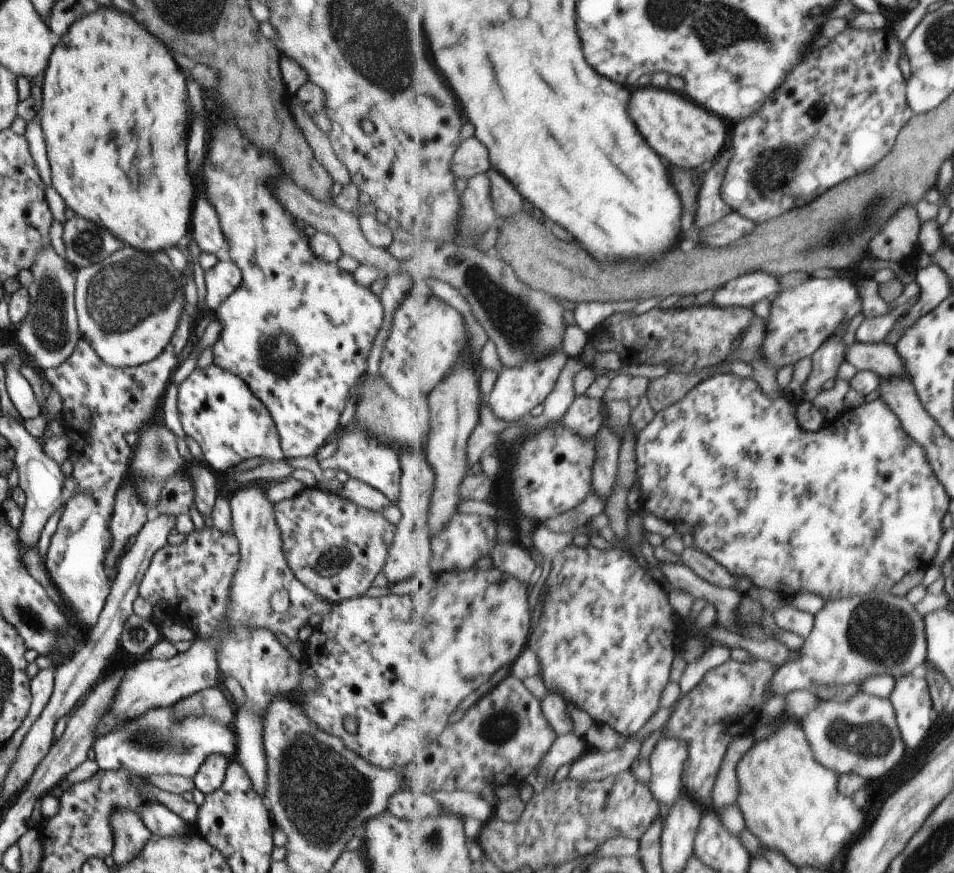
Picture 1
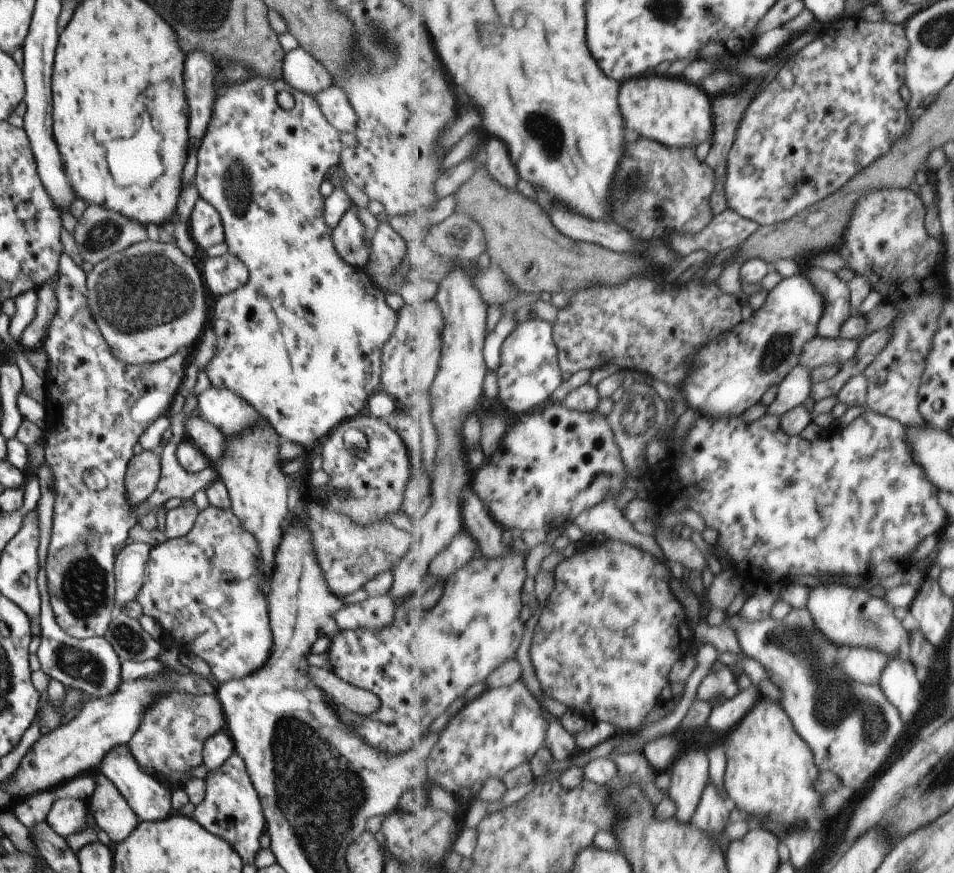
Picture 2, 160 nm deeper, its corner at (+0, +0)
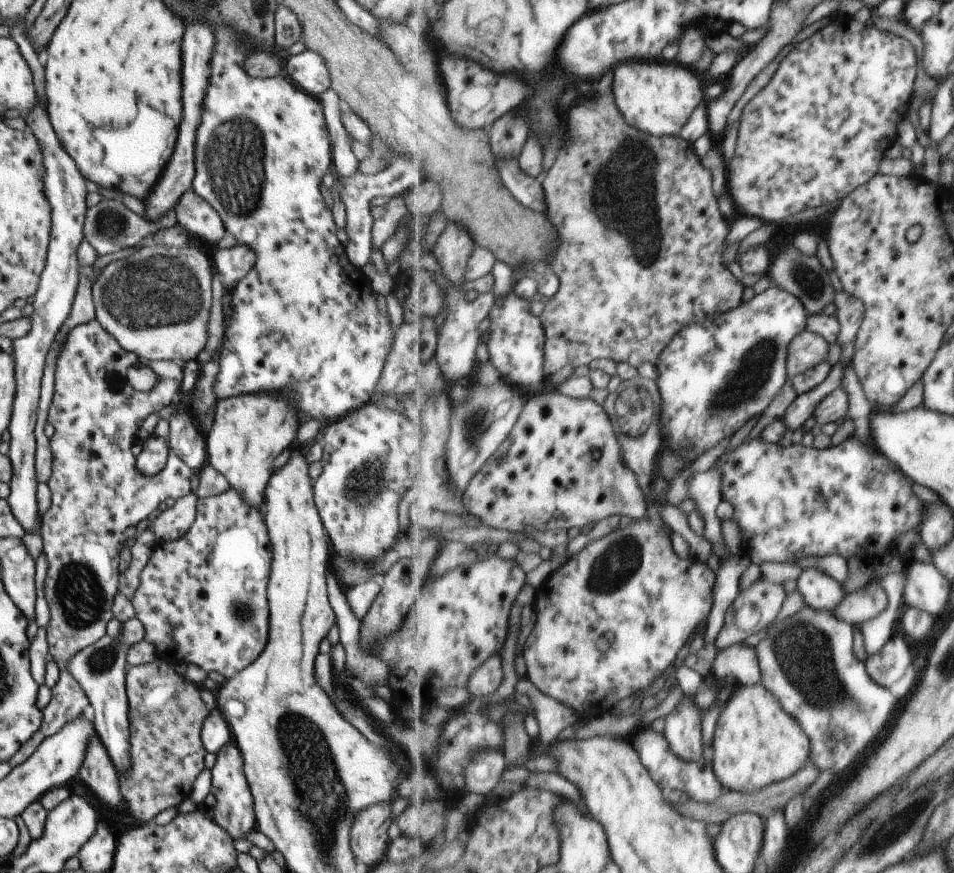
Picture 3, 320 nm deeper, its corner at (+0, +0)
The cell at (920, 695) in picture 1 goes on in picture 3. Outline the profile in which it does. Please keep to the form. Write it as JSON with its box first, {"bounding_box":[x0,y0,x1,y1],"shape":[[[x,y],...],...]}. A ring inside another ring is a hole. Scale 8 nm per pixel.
{"bounding_box":[867,636,913,687],"shape":[[[901,636],[891,638],[885,643],[885,648],[867,660],[868,673],[884,687],[891,686],[893,682],[901,681],[907,670],[913,664],[909,646]]]}

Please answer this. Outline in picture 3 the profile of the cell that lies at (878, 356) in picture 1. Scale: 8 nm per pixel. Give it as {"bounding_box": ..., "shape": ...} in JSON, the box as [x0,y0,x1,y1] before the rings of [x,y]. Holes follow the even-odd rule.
{"bounding_box":[788,329,829,378],"shape":[[[805,329],[800,335],[793,337],[792,344],[788,348],[789,378],[814,369],[827,360],[827,354],[829,354],[827,339]]]}

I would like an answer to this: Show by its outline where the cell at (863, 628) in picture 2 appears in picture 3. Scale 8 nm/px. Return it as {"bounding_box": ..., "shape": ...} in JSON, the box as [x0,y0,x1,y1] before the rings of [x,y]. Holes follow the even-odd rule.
{"bounding_box":[797,568,848,614],"shape":[[[819,568],[803,570],[797,579],[797,590],[801,591],[807,605],[833,614],[840,602],[848,596],[835,578]]]}

